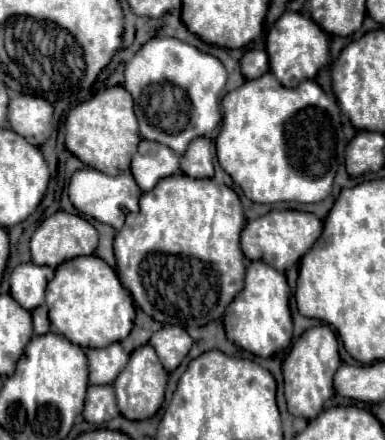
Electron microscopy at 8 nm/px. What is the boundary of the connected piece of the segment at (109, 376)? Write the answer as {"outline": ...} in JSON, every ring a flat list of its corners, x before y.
{"outline":[[119,342,105,348,87,350,89,360,89,384,113,384,119,370,127,364,129,354,121,348]]}

